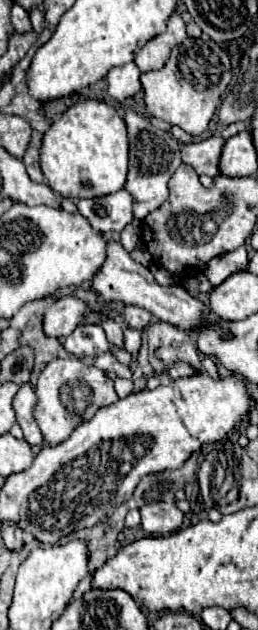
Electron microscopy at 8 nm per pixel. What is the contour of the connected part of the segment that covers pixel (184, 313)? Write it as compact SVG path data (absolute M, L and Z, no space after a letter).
M109 240L107 242L107 258L101 266L101 270L97 270L97 274L91 278L89 288L103 300L103 302L123 302L123 304L131 304L143 310L149 310L155 318L159 318L161 322L169 322L173 326L177 326L179 330L193 330L199 326L205 326L209 322L209 318L203 314L203 304L193 298L183 286L173 284L173 286L159 286L155 282L155 278L151 276L151 272L141 266L139 262L135 262L129 252L121 246L121 242L117 240Z

